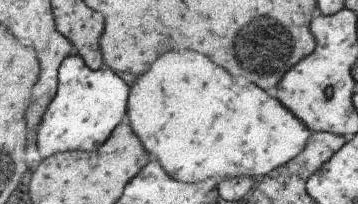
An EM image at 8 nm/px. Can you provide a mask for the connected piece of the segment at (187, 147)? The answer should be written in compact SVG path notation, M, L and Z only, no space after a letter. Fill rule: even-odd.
M171 50L163 58L159 58L153 64L153 68L137 80L137 86L133 86L130 112L131 116L129 116L128 121L133 118L131 126L139 132L139 136L143 136L143 144L146 144L148 149L151 148L153 159L161 160L171 177L185 181L187 184L198 183L207 179L217 179L219 181L240 176L250 176L259 182L263 176L273 172L278 166L285 165L286 162L291 161L294 156L301 153L313 134L298 117L290 110L287 110L274 96L269 96L265 90L251 84L249 80L243 80L241 76L231 76L227 70L215 66L205 54L199 54L199 52L193 52L193 50Z

